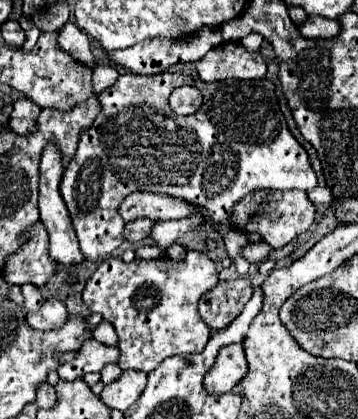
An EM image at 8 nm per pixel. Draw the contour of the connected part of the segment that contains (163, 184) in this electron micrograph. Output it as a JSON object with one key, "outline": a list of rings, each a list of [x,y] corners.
{"outline":[[[170,72],[154,76],[122,74],[114,86],[98,94],[100,104],[110,104],[110,114],[98,114],[94,124],[80,132],[78,150],[68,162],[60,182],[60,194],[70,212],[86,260],[104,260],[124,242],[126,222],[118,208],[132,192],[166,194],[198,206],[200,210],[206,208],[214,228],[226,236],[236,230],[232,224],[232,210],[246,194],[260,188],[310,190],[316,186],[316,174],[310,166],[308,154],[290,134],[270,80],[224,80],[212,84],[192,80],[190,84],[202,92],[204,104],[192,116],[178,116],[170,110],[168,96],[176,86],[184,84],[188,82],[170,82]]]}

